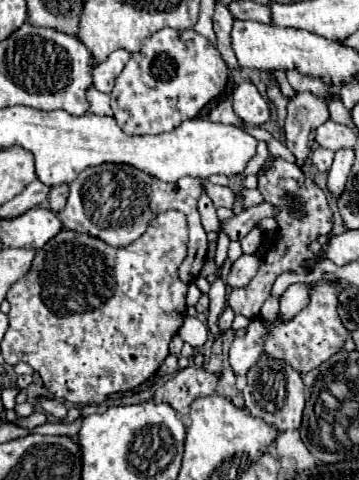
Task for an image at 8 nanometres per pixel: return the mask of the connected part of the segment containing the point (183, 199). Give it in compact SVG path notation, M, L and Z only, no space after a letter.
M103 163L79 173L79 177L69 185L69 203L57 213L57 217L65 229L69 227L71 231L93 235L111 247L125 247L137 241L159 213L177 209L187 217L189 223L189 251L179 267L179 279L183 283L191 283L197 279L207 257L207 235L197 211L201 193L203 183L197 177L183 177L175 183L165 183L131 165Z

